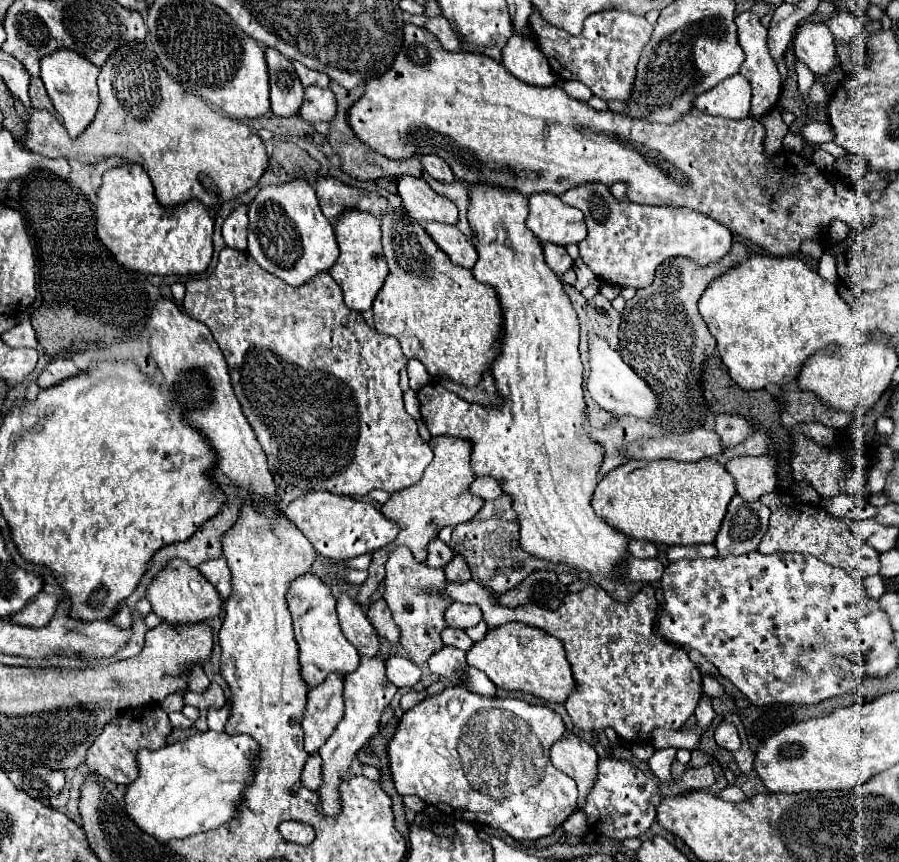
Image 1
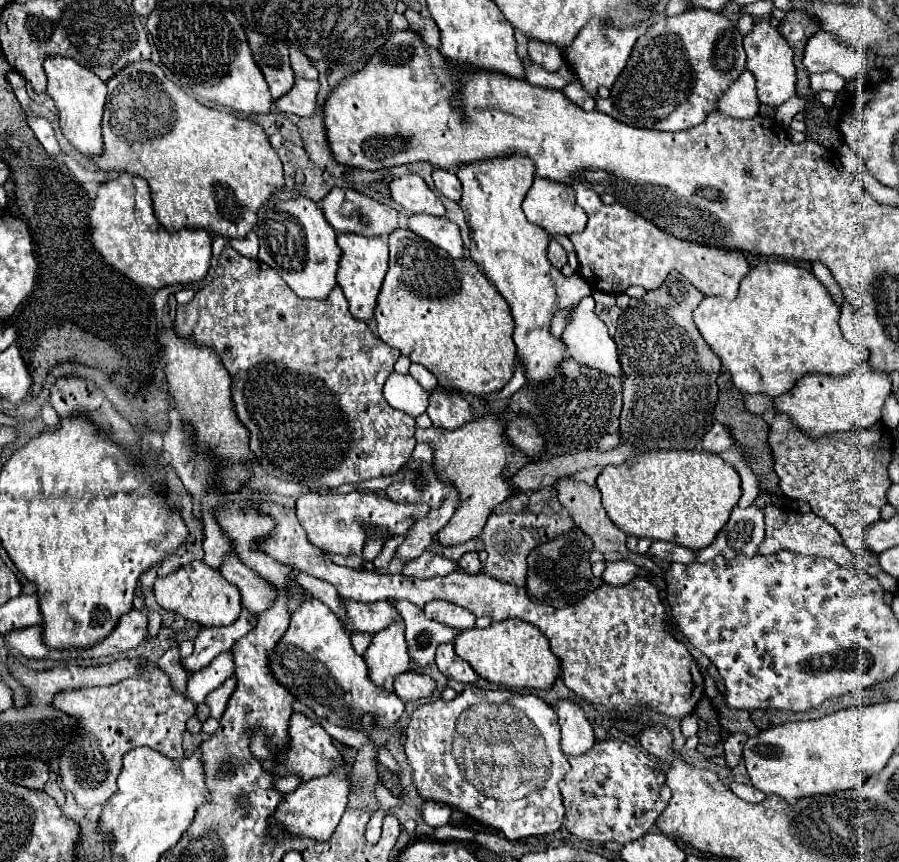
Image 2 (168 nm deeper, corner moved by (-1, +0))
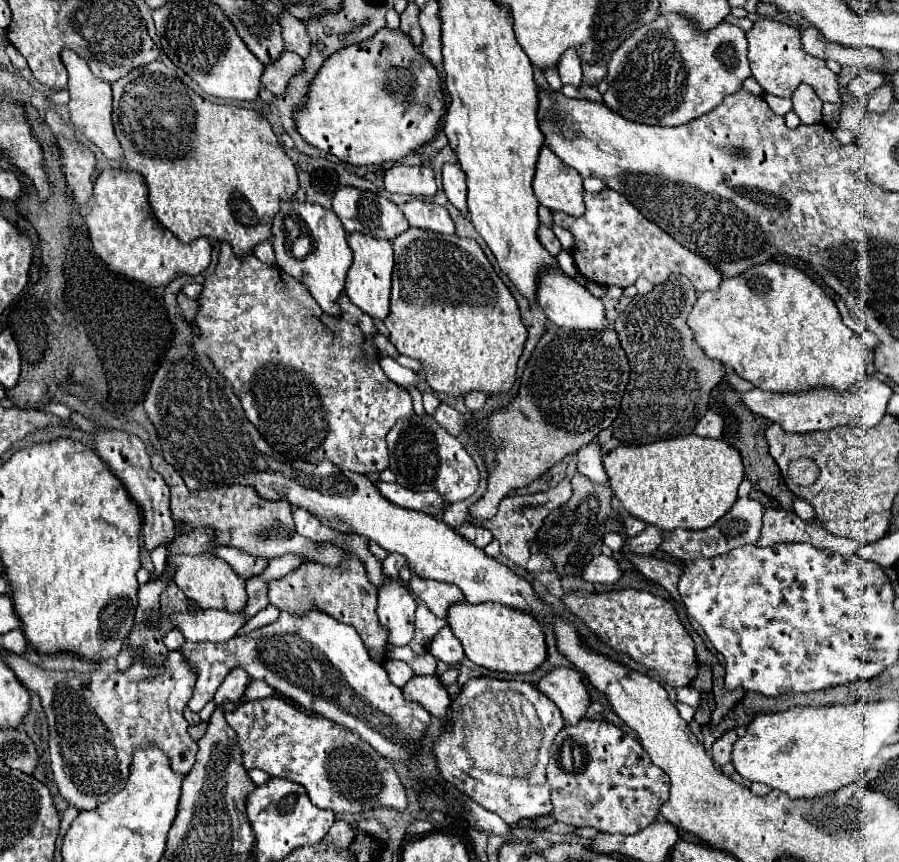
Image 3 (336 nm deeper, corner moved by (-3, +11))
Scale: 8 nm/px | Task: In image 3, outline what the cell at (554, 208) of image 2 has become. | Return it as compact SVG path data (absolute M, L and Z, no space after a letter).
M546 146L540 150L532 188L538 202L548 210L566 212L574 218L584 214L584 188L580 174L566 166Z

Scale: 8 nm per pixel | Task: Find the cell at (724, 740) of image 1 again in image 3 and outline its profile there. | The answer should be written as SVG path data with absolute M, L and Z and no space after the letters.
M732 728L732 730L728 730L722 738L718 738L716 742L714 742L714 746L712 746L712 758L714 758L714 762L718 764L718 766L724 766L724 764L728 764L730 760L732 760L732 746L734 746L734 742L736 740L740 740L742 736L746 734L746 728Z

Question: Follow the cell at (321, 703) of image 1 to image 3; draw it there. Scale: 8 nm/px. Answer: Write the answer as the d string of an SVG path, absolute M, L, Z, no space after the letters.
M280 696L250 700L226 712L226 720L238 734L238 744L242 748L244 764L248 770L260 768L270 776L302 784L312 804L316 804L318 808L330 808L336 814L356 814L376 806L390 806L396 810L404 810L408 806L402 782L398 780L394 768L384 756L380 756L372 746L366 746L366 742L362 742L356 734L342 730L342 726L322 716L310 716L298 710L298 706L292 704L290 700L284 700Z

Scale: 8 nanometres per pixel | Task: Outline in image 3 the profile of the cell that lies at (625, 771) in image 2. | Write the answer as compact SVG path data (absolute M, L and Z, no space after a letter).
M584 718L584 722L578 722L576 726L566 726L556 736L550 748L550 764L546 772L552 788L554 818L574 828L592 826L600 832L622 832L622 834L640 832L642 828L650 826L656 820L656 814L660 806L666 802L670 790L670 778L650 760L640 740L632 738L630 734L622 732L618 726L610 722L598 722L588 718Z

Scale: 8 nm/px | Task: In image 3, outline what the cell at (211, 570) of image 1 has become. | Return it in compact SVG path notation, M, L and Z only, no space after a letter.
M348 556L346 566L338 566L338 570L330 570L328 566L322 566L318 562L304 562L284 578L268 582L268 600L280 610L290 610L296 614L310 610L312 604L318 606L322 612L334 616L336 620L354 626L370 656L383 663L383 653L388 645L388 632L380 626L378 620L378 588L370 584L362 562L358 562L356 558Z

